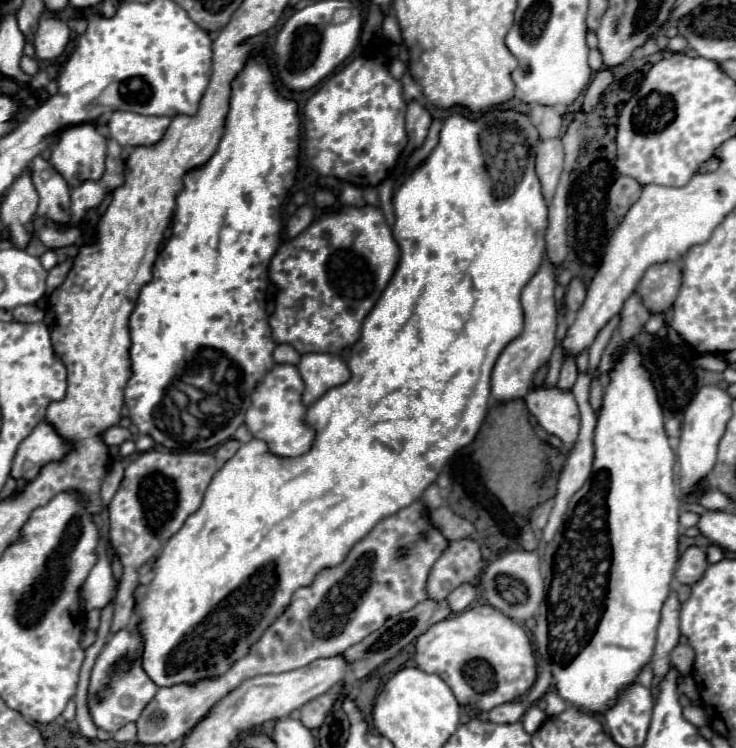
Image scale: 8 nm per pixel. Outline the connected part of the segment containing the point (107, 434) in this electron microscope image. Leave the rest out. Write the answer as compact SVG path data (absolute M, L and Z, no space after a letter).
M111 426L107 428L103 434L101 434L101 440L107 444L107 446L119 446L121 442L129 440L131 438L131 432L127 428L121 428L121 426Z

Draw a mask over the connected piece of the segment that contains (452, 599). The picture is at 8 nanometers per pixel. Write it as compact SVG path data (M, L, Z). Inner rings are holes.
M467 582L467 584L461 584L459 588L455 588L455 590L449 594L447 602L449 602L451 610L457 614L457 612L467 610L467 606L475 600L475 596L477 596L477 588Z

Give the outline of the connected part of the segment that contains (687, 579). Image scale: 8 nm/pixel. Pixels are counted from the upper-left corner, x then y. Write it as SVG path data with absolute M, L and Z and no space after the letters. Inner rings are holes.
M691 546L691 548L687 548L687 550L681 554L681 562L679 562L675 580L677 580L679 584L695 584L695 582L703 576L703 570L707 570L707 566L709 566L709 564L707 564L707 560L705 560L703 548Z

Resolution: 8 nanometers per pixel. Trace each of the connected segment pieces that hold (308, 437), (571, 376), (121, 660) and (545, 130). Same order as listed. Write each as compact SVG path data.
M275 364L251 394L251 408L245 416L245 426L253 434L267 442L271 454L279 458L297 458L311 450L315 442L315 430L305 422L307 406L303 404L303 380L293 364Z
M567 354L567 356L565 356L565 362L563 362L563 366L561 366L559 386L571 388L571 386L575 384L575 380L577 380L577 374L579 374L579 370L577 370L577 366L575 366L575 356L573 356L573 354Z
M123 628L107 640L101 654L95 660L95 666L91 670L89 680L89 692L87 692L87 708L91 714L91 720L97 728L103 728L107 732L117 732L127 722L135 722L143 708L155 698L159 686L147 676L143 670L143 636L133 628Z
M535 104L531 108L531 120L539 130L541 138L555 138L561 136L565 124L565 106L543 106Z

